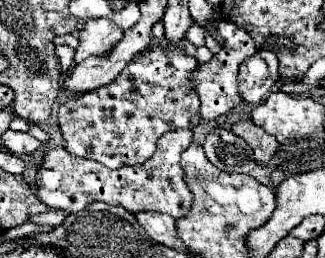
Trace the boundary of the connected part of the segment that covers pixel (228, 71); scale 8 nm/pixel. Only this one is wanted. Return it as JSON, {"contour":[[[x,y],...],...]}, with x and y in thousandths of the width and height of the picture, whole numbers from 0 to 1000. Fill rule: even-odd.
{"contour":[[[683,70],[671,85],[668,116],[680,143],[689,147],[692,178],[643,240],[612,248],[612,264],[600,264],[606,279],[588,287],[594,349],[600,349],[600,364],[618,388],[618,450],[637,473],[655,465],[655,457],[668,457],[668,450],[686,450],[686,442],[711,434],[717,419],[729,419],[748,395],[742,372],[735,372],[735,357],[729,357],[735,248],[791,198],[788,171],[772,140],[766,140],[766,128],[745,109],[732,109],[723,93],[705,85],[705,78]]]}

